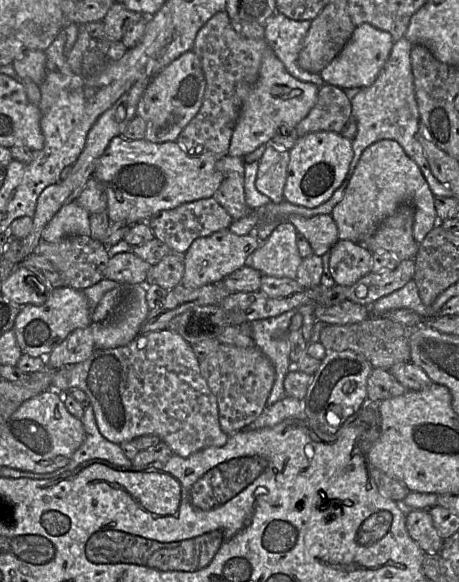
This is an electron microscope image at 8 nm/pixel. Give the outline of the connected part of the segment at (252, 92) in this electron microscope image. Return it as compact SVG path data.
M269 47L264 52L258 79L254 84L239 82L236 93L241 100L241 111L235 125L228 156L244 157L261 145L272 142L280 127L294 127L304 119L317 100L319 87L294 78Z

